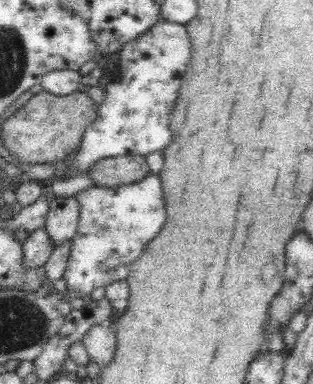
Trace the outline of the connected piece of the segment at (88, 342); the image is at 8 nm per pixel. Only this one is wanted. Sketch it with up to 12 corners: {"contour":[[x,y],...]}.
{"contour":[[94,324],[81,338],[89,358],[103,367],[113,357],[112,325]]}

